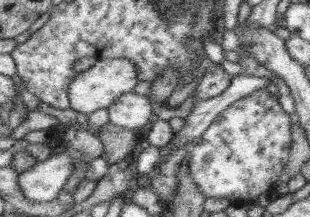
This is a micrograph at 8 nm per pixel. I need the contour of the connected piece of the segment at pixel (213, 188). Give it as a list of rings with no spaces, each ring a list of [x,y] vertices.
[[[267,88],[234,102],[226,108],[206,132],[200,141],[188,149],[189,173],[204,197],[219,197],[228,200],[258,200],[262,194],[276,192],[276,182],[288,162],[288,153],[292,144],[290,114],[287,114],[279,100],[273,97]]]

